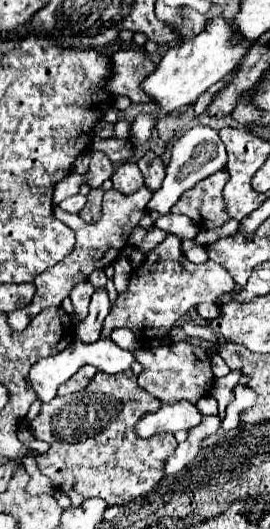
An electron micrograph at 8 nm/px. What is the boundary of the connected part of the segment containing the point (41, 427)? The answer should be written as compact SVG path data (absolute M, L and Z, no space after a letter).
M97 371L91 383L73 395L65 397L55 397L51 403L45 403L41 407L39 417L31 423L31 431L37 439L47 441L51 447L47 455L37 457L37 467L43 475L47 475L53 485L67 493L67 491L77 491L83 497L101 497L109 505L125 505L137 497L147 495L155 485L161 483L165 477L165 461L175 453L177 449L177 439L170 433L161 433L147 439L142 439L135 435L135 423L139 417L147 411L157 411L159 409L159 399L151 397L143 387L137 383L137 375L131 371L107 375L103 371Z

